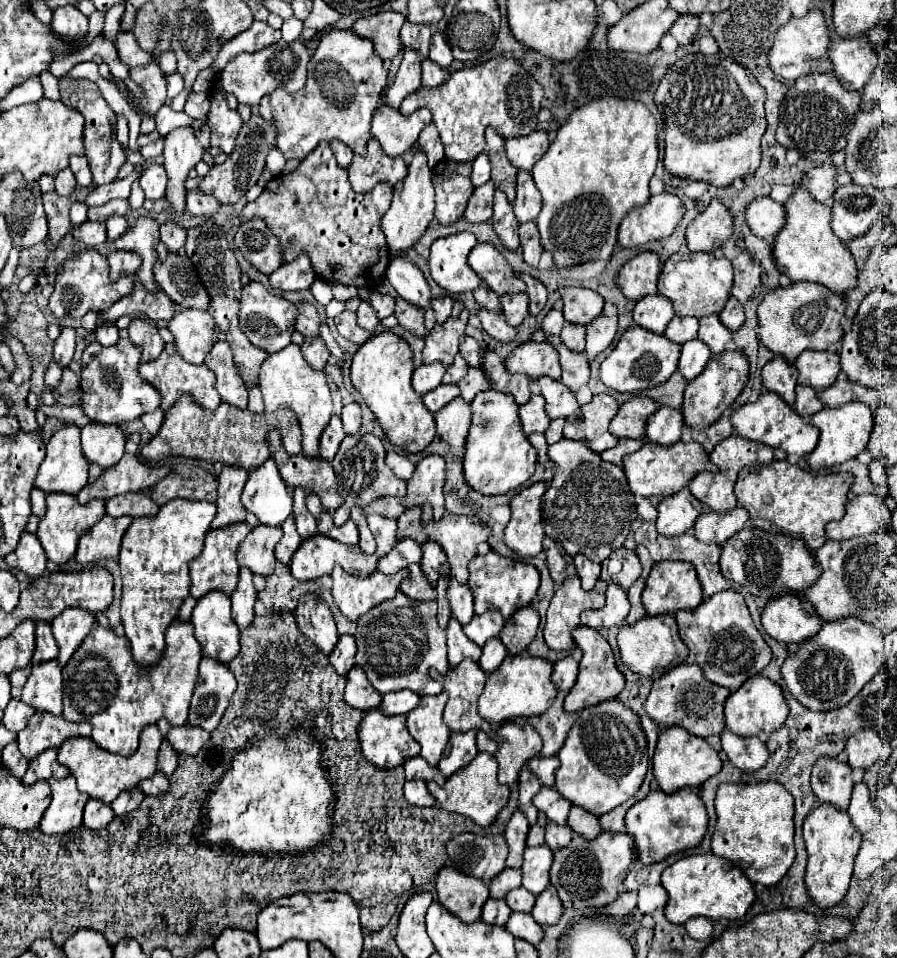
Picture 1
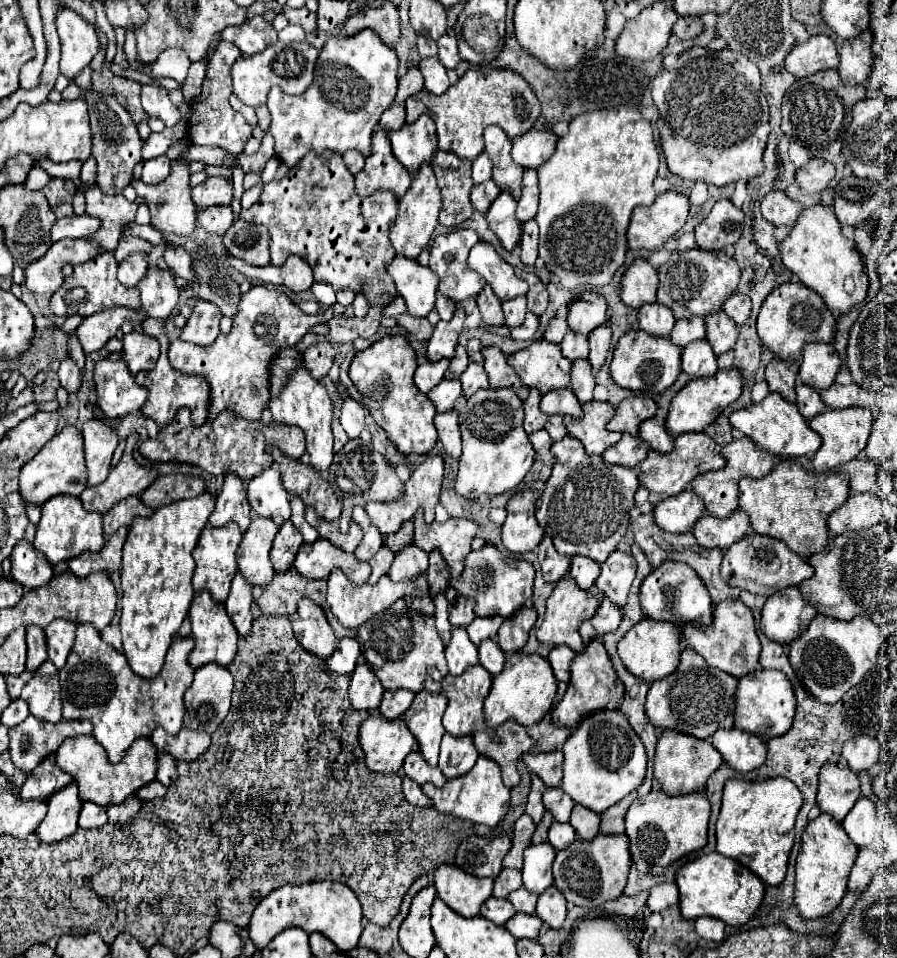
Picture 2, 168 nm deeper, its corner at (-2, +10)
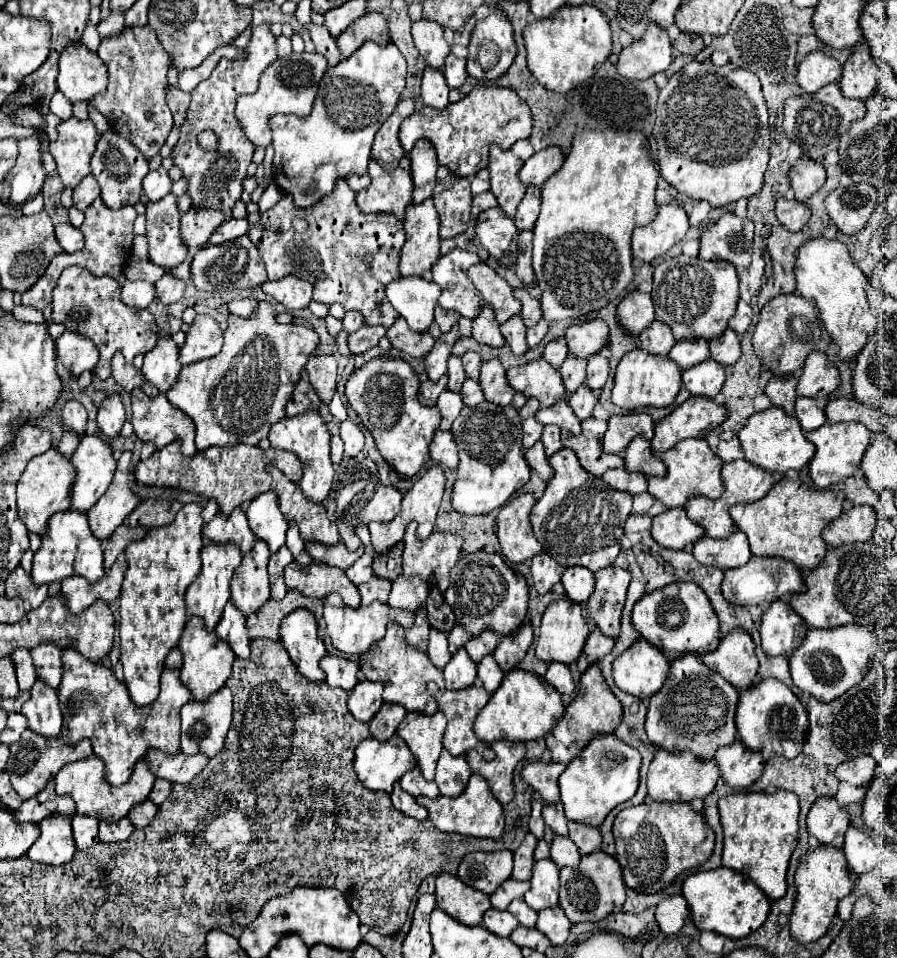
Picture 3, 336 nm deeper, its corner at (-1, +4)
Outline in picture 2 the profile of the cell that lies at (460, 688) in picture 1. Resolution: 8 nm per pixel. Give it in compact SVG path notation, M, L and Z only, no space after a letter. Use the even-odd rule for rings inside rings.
M480 664L466 668L466 672L462 676L448 674L442 678L442 688L444 688L444 694L448 696L448 708L444 712L446 732L450 732L452 736L466 736L466 734L474 734L474 732L488 732L490 736L494 734L486 726L484 714L482 714L482 702L490 692L490 684L492 684L492 676L486 674L486 670Z

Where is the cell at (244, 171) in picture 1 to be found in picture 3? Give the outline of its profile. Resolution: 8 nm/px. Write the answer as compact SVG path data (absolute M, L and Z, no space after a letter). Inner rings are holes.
M191 208L181 216L181 238L185 240L187 250L199 250L209 244L209 238L217 226L223 224L223 214L217 210L195 210Z

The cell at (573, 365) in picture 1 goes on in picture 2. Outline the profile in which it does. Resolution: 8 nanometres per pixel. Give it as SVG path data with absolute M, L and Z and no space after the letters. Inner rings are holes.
M574 360L572 362L572 384L570 386L582 404L592 400L592 390L596 386L596 382L594 382L592 368L590 368L588 360Z

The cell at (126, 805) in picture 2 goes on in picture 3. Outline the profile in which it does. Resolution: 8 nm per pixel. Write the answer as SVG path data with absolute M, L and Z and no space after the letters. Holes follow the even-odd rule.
M123 818L119 820L117 824L107 824L107 822L101 822L99 824L99 840L101 842L125 842L131 832L133 832L133 824L129 822L129 818Z

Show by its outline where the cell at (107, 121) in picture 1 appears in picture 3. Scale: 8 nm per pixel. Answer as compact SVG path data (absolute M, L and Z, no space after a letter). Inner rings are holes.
M109 128L99 138L97 150L91 160L91 170L101 186L101 200L105 202L105 206L117 210L121 206L135 206L139 202L141 192L143 192L141 182L147 176L149 166L147 166L147 160L143 158L143 154L137 154L133 144L129 144L121 134L117 134L115 130Z

